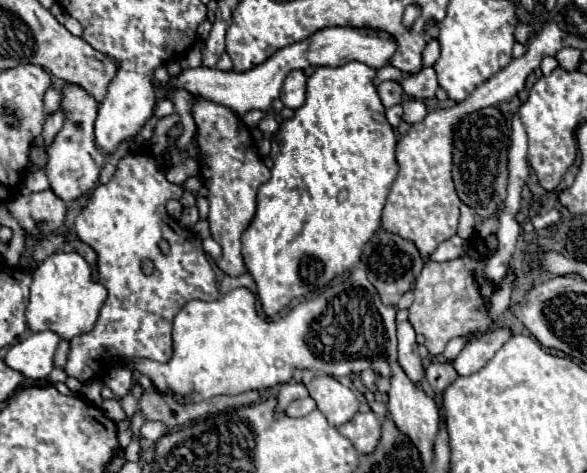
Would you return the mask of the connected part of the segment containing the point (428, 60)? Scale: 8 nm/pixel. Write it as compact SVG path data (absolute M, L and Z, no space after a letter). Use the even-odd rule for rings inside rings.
M430 40L424 48L424 54L422 54L424 66L432 66L438 60L438 56L440 56L440 44L436 40Z

